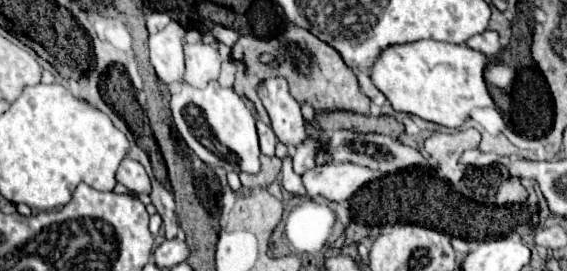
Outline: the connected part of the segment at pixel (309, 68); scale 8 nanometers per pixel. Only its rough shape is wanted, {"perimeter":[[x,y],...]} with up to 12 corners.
{"perimeter":[[294,23],[240,37],[234,91],[270,119],[256,87],[286,77],[314,111],[370,113],[334,47]]}

